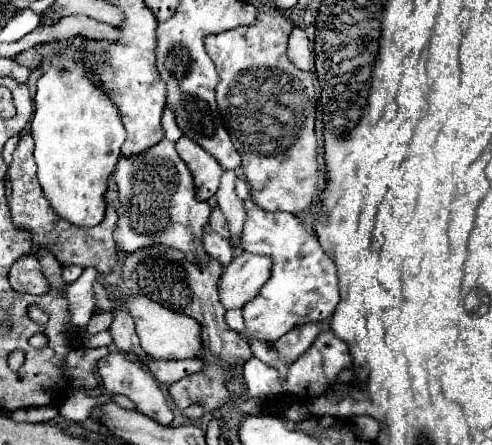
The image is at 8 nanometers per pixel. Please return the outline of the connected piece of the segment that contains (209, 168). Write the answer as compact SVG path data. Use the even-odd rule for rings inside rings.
M182 135L176 141L176 151L184 159L184 163L192 169L192 175L196 181L196 195L200 199L210 199L218 191L220 177L224 173L222 165L216 163L212 155L200 149L200 145L186 135Z

